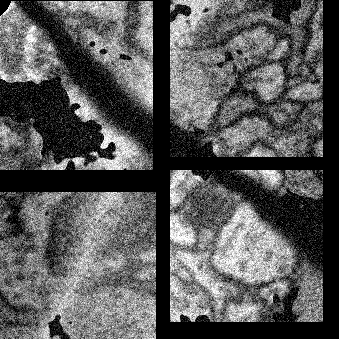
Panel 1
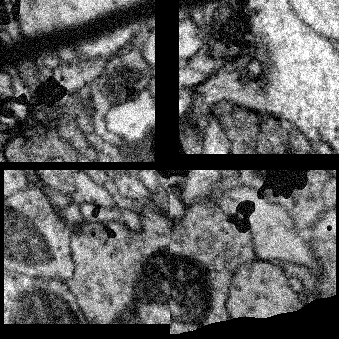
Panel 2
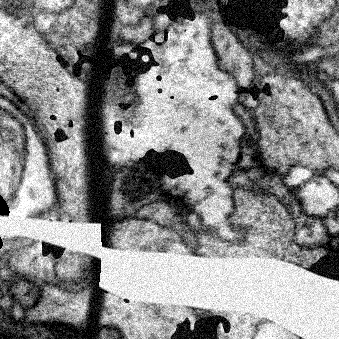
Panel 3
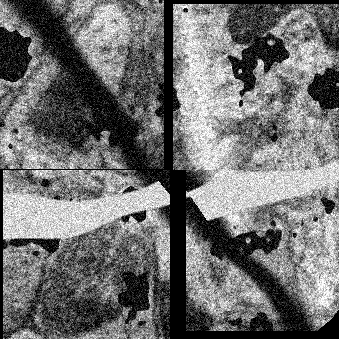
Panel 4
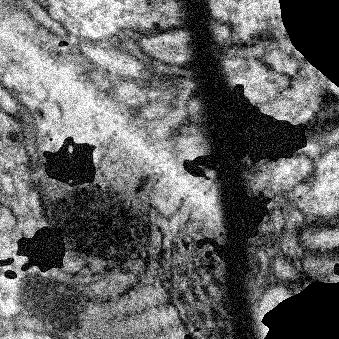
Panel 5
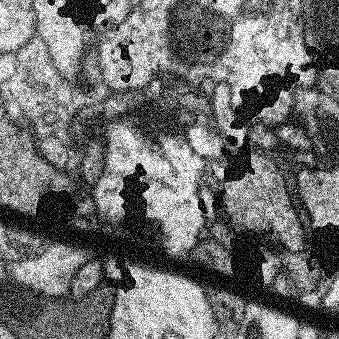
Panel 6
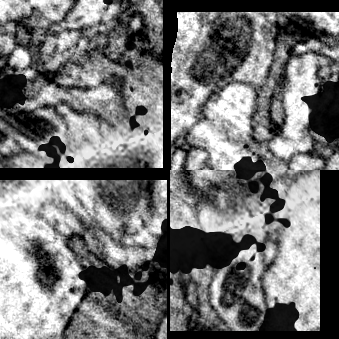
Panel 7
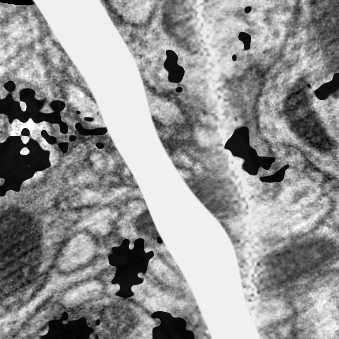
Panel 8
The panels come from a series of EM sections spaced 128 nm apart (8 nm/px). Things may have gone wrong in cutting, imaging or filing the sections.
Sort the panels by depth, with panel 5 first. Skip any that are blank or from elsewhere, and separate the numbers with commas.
5, 4, 8, 7, 2, 6, 3, 1

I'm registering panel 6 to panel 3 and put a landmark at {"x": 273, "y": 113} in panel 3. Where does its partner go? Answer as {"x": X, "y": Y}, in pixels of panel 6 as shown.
{"x": 246, "y": 191}

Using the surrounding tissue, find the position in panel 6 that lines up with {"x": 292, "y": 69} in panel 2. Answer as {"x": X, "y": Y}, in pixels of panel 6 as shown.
{"x": 10, "y": 184}

